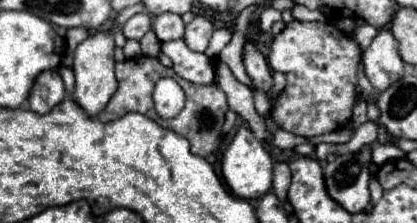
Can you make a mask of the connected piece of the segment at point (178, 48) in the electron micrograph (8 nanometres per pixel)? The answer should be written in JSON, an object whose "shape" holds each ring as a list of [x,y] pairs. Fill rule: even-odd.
{"shape":[[[181,39],[161,45],[161,51],[173,61],[173,71],[191,81],[209,85],[215,81],[215,63],[205,57],[205,53],[191,51]]]}

